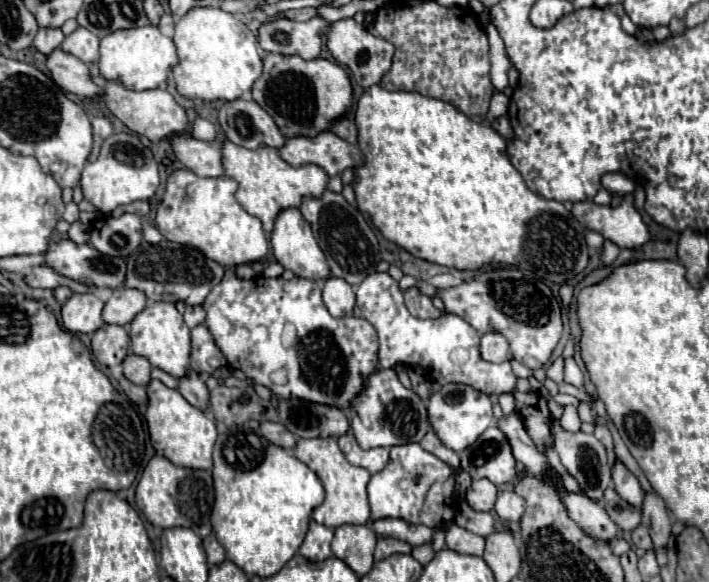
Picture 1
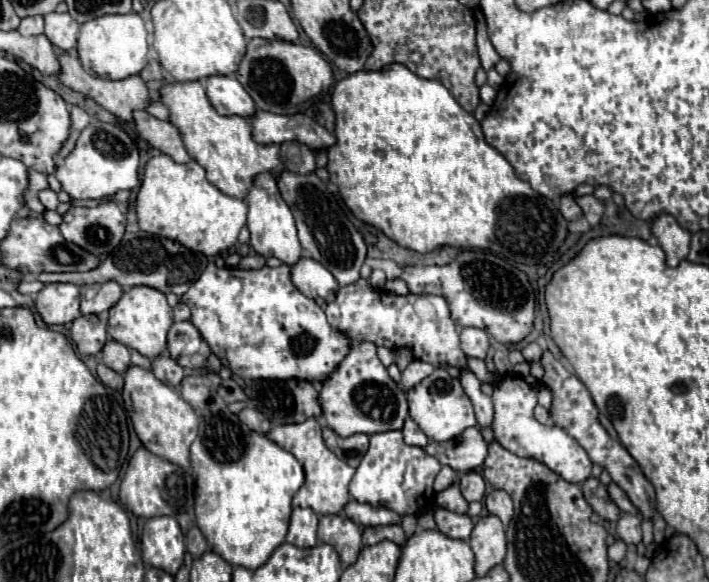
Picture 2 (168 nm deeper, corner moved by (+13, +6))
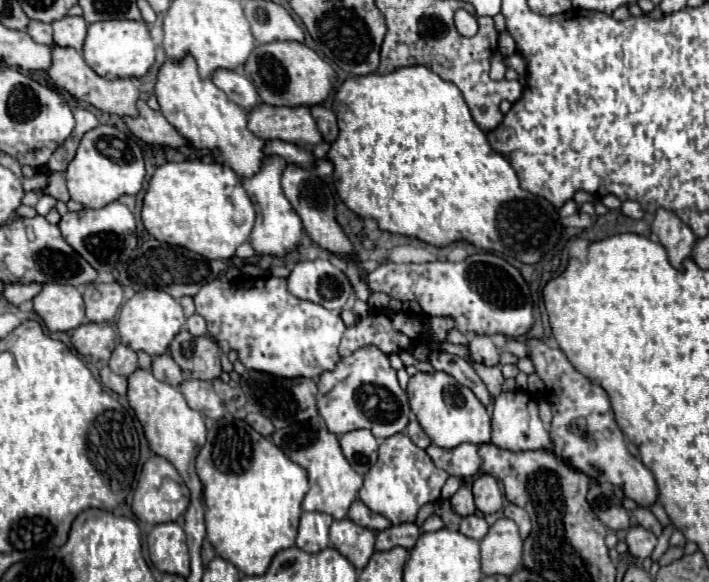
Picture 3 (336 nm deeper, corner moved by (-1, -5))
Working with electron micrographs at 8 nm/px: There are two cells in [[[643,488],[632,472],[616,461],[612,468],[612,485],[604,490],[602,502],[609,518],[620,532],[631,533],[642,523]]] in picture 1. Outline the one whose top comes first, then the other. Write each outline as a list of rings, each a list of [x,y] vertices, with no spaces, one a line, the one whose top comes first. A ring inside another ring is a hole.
[[[616,461],[612,468],[612,487],[614,490],[631,506],[642,509],[645,493],[632,472],[630,472],[623,464]]]
[[[610,486],[604,490],[602,502],[609,518],[620,528],[621,533],[624,533],[624,530],[631,533],[642,523],[642,509],[625,502],[614,490],[614,487]]]

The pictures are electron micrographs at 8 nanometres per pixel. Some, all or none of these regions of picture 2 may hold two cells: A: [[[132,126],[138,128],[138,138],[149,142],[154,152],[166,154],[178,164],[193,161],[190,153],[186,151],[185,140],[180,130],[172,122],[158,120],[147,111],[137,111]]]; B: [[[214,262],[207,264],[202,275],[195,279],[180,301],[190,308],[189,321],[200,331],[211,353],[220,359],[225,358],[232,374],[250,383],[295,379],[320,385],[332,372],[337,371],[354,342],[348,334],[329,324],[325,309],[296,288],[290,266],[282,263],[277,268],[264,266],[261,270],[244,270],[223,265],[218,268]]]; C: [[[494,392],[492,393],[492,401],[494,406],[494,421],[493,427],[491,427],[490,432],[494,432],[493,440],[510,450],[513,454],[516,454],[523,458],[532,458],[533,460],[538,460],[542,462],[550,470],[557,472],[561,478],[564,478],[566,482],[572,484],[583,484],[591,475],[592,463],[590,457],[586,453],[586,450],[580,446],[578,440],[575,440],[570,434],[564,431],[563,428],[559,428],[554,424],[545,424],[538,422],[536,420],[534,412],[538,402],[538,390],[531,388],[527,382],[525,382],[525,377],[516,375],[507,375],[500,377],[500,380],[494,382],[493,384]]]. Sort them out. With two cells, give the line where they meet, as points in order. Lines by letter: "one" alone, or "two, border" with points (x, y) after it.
A: one
B: one
C: one

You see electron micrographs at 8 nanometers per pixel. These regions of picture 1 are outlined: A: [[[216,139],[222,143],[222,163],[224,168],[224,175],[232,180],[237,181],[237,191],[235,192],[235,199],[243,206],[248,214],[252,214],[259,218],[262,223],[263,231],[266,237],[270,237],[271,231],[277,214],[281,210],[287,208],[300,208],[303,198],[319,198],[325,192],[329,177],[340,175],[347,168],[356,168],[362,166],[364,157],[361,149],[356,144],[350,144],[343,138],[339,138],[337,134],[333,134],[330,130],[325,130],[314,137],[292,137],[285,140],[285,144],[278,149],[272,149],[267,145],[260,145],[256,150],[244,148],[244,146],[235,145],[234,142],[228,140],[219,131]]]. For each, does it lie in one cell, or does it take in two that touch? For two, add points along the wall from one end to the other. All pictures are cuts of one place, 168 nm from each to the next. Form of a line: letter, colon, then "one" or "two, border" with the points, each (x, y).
A: two, border (278, 149), (278, 155), (284, 161), (295, 166), (303, 163), (318, 165), (329, 176)

